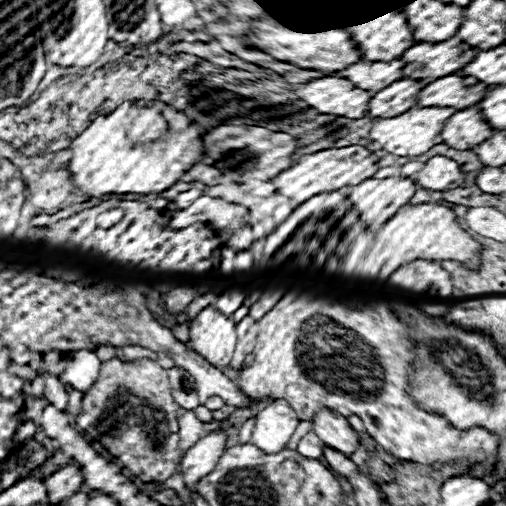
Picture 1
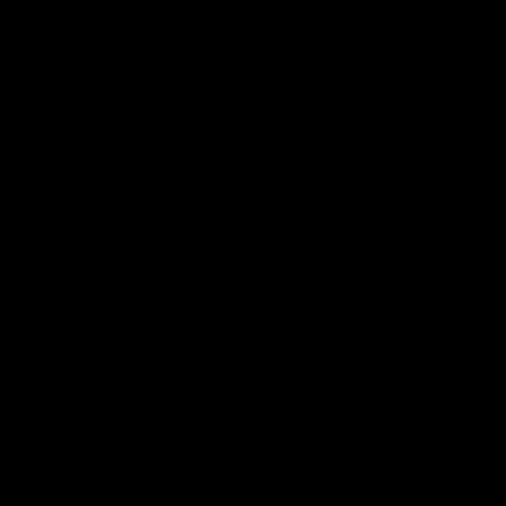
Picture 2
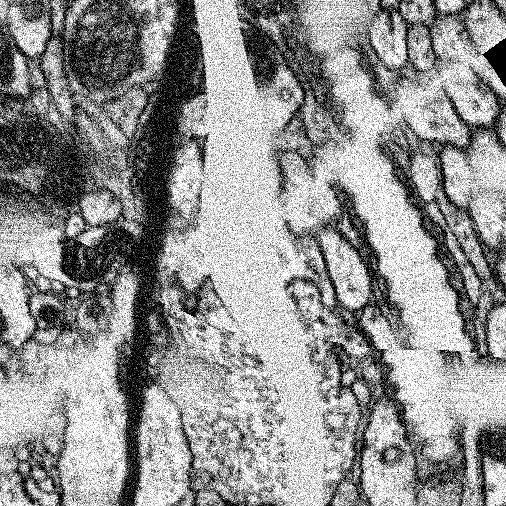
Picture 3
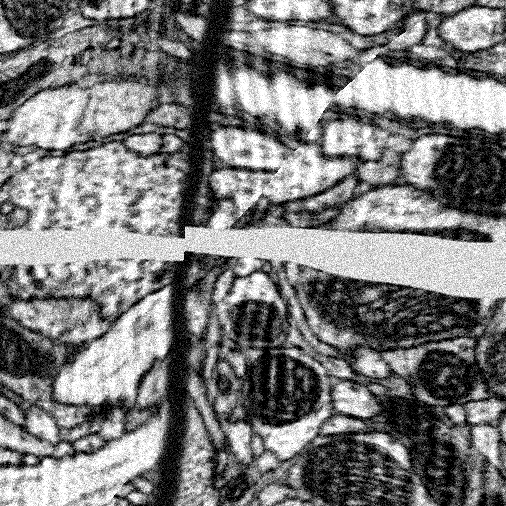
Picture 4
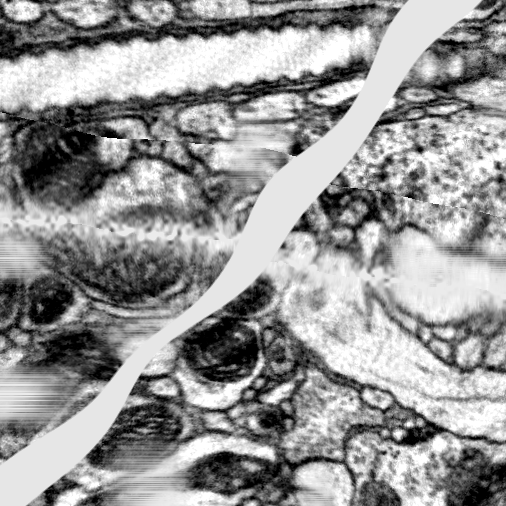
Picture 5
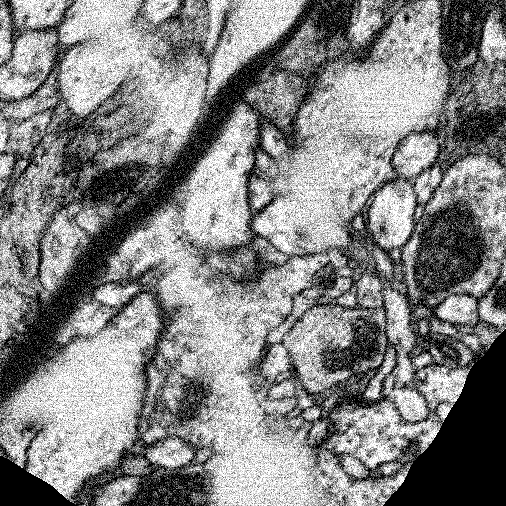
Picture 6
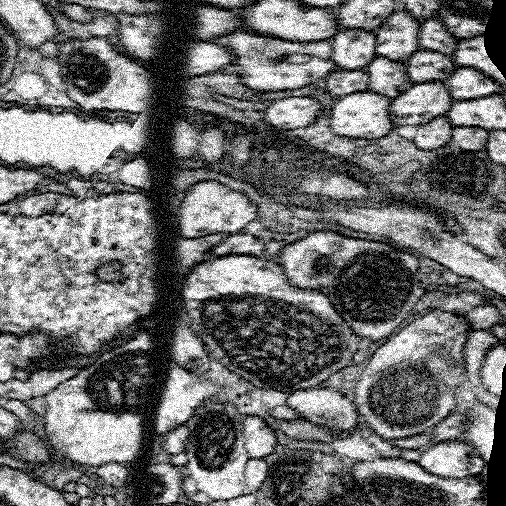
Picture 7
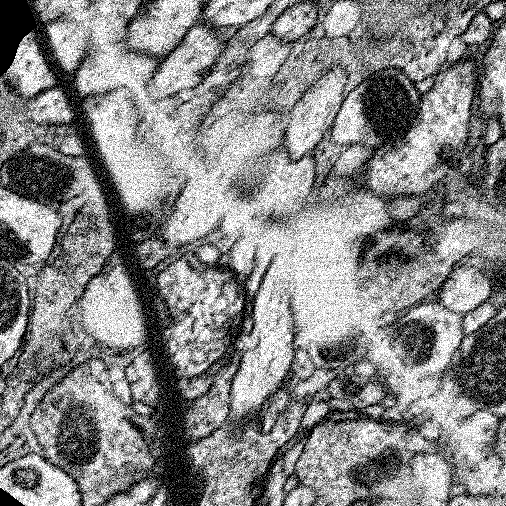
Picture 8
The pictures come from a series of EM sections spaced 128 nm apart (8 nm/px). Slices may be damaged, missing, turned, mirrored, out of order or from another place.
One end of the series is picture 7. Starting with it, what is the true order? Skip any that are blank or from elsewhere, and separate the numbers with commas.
7, 3, 5, 4, 8, 6, 1

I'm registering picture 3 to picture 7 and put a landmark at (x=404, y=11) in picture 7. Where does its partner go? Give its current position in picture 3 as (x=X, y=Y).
(x=478, y=0)

